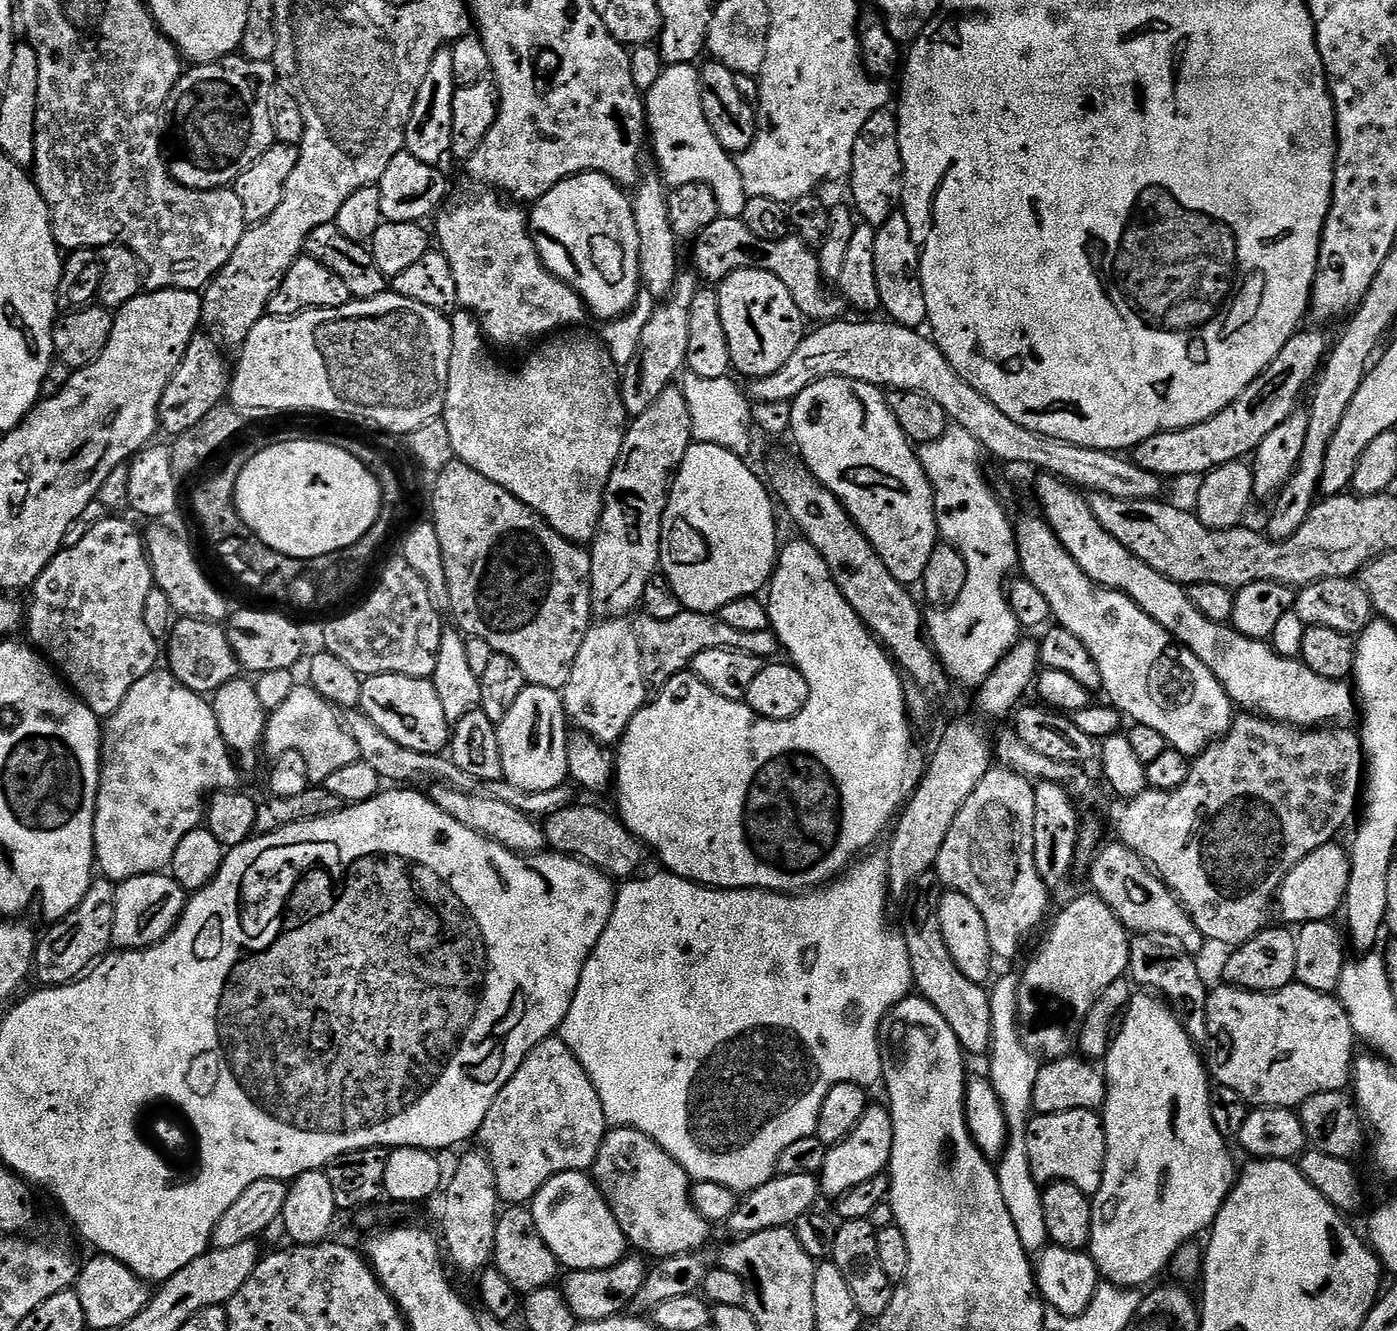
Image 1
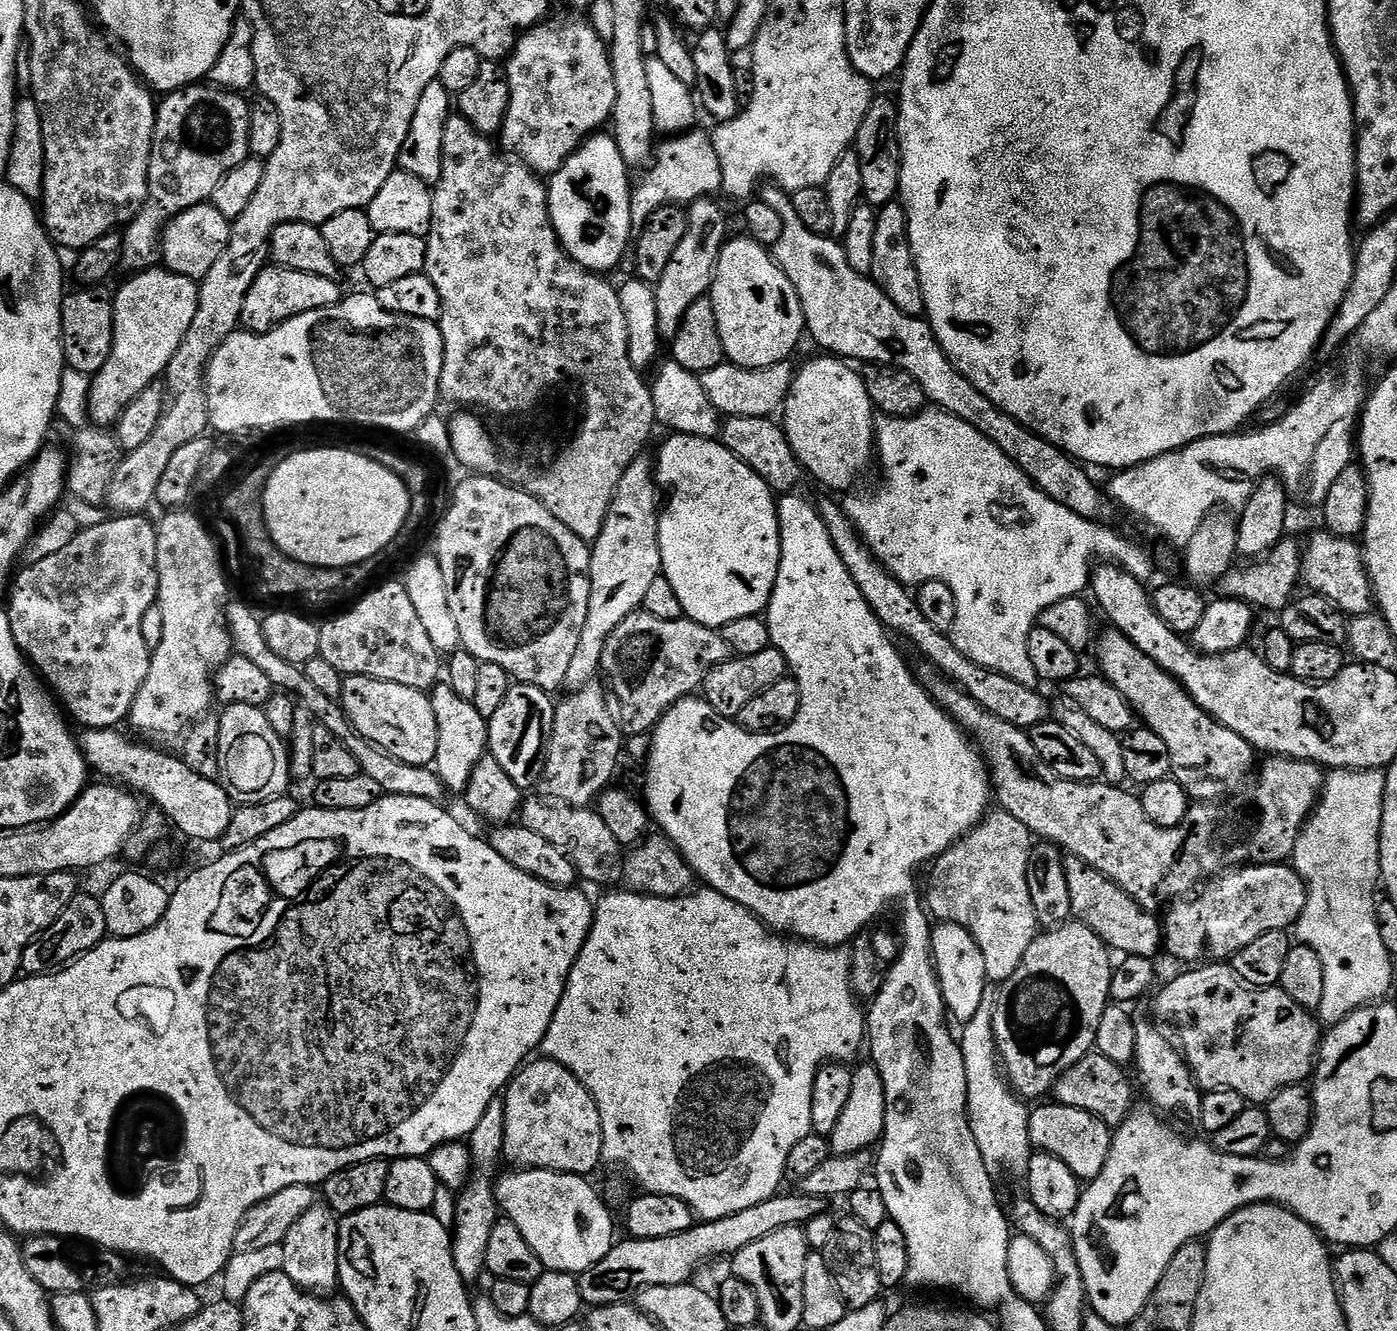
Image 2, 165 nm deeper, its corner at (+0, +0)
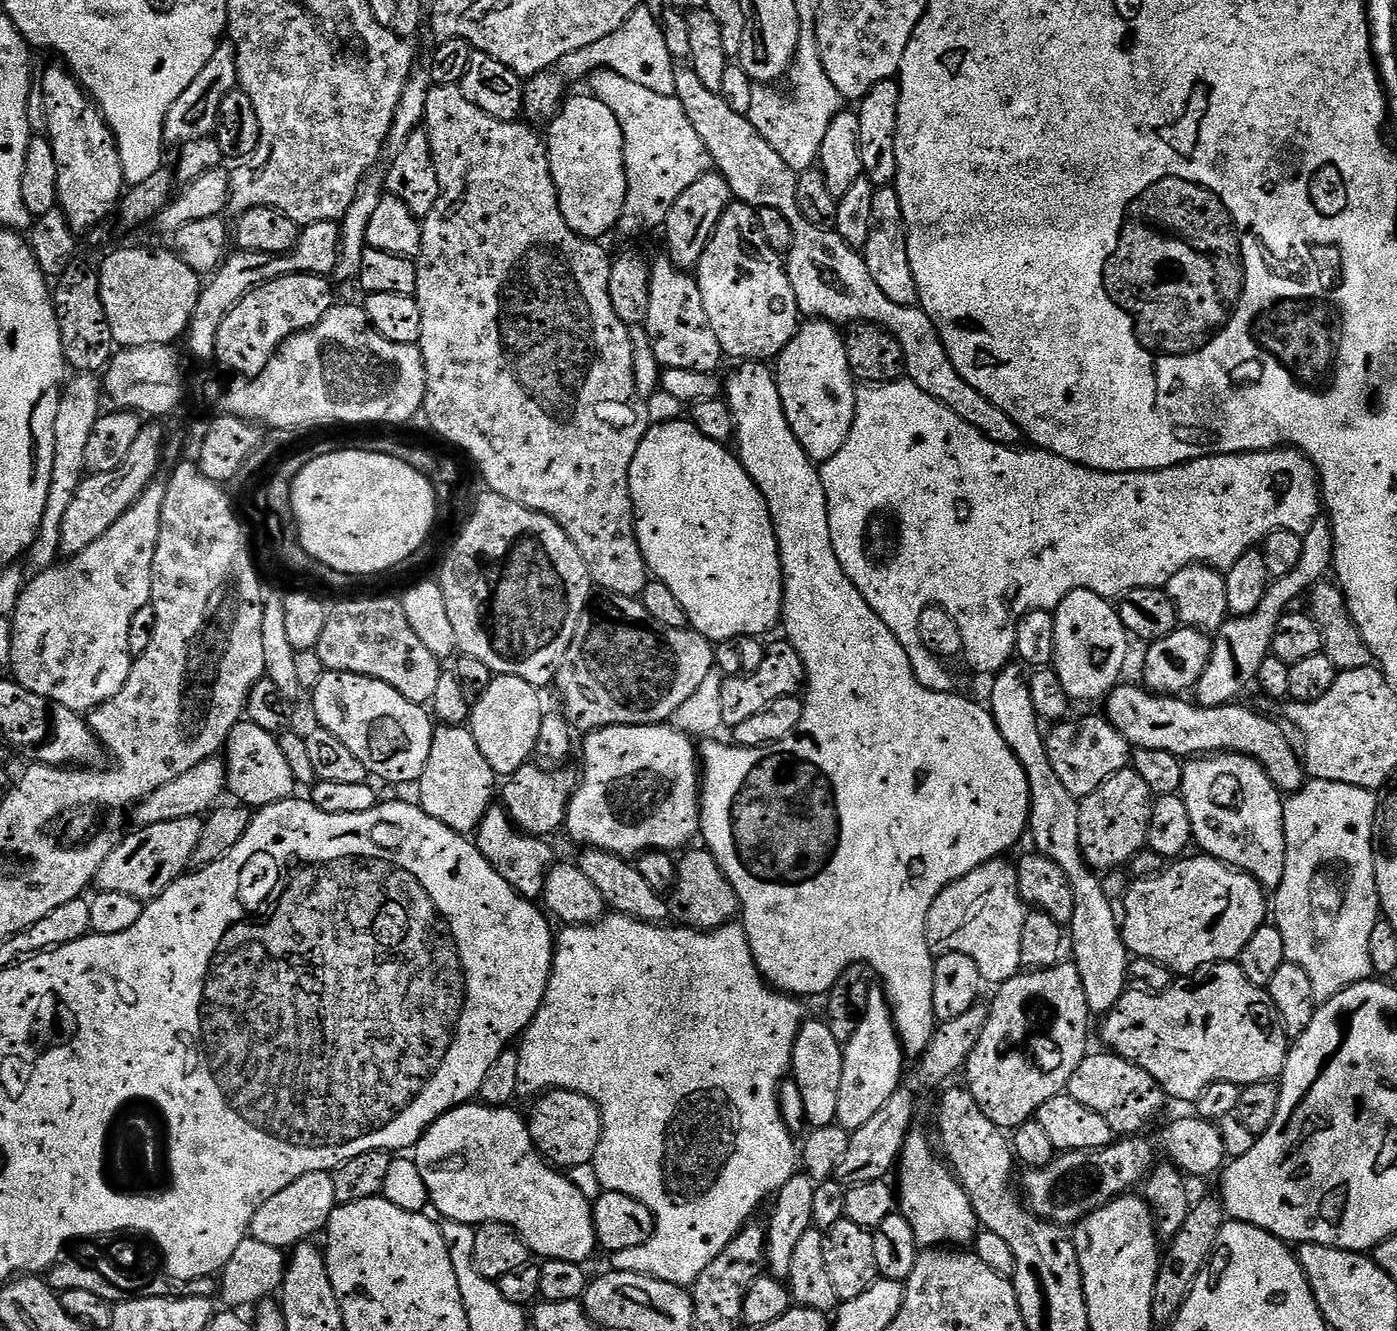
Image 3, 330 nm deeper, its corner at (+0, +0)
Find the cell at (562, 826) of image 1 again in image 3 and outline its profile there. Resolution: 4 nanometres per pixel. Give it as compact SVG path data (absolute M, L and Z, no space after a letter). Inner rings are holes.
M689 847L683 853L685 856L679 857L676 865L676 884L667 897L668 911L677 925L712 932L724 924L733 923L741 915L740 899L707 847L696 847Z

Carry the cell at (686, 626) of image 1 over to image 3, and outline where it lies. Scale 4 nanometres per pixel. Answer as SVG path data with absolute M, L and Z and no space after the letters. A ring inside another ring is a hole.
M611 594L603 598L605 600L597 599L589 603L582 614L574 642L570 642L570 650L566 650L566 658L555 678L555 687L560 687L560 696L564 699L564 715L580 734L610 726L638 726L671 721L675 711L716 668L713 641L692 631L691 627L671 629L670 626L663 625L639 599Z

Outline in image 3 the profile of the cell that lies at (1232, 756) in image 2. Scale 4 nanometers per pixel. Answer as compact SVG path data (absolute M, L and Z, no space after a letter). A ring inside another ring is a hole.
M1236 752L1189 759L1179 795L1190 810L1192 838L1203 855L1250 873L1266 890L1279 888L1286 870L1284 800L1257 760Z

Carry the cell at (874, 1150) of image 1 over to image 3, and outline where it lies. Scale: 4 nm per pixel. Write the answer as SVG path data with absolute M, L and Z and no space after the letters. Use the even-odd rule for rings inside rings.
M883 987L870 988L860 1025L854 1036L843 1045L843 1050L842 1087L838 1090L836 1123L851 1134L866 1126L866 1122L870 1122L870 1118L874 1118L874 1114L882 1110L888 1099L902 1087L902 1081L906 1076L906 1053L900 1042L900 1035L896 1032L893 1005Z

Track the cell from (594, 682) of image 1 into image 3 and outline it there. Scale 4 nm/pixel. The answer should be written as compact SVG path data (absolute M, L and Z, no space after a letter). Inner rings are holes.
M529 762L522 765L514 775L507 777L504 788L504 800L502 806L508 811L508 817L516 823L516 827L530 836L539 836L541 838L551 837L551 832L556 832L565 827L568 818L568 803L572 800L576 792L578 783L577 773L571 772L571 767L561 766L555 770L541 766L536 762Z

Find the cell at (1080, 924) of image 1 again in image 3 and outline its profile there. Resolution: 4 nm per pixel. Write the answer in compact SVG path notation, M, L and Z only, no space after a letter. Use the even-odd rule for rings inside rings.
M1061 962L1053 968L1021 971L1005 984L999 985L995 992L996 997L990 1000L982 1038L978 1038L978 1046L974 1046L966 1065L966 1087L974 1094L978 1106L982 1106L982 1114L986 1114L990 1122L994 1122L999 1128L1014 1130L1018 1125L1033 1119L1042 1102L1061 1095L1067 1089L1070 1074L1078 1070L1078 1062L1082 1062L1090 1052L1090 1013L1086 990L1082 990L1082 978L1072 962Z

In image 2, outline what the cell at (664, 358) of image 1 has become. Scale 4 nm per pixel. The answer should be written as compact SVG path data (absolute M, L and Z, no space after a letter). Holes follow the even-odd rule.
M716 198L695 200L687 209L688 229L686 238L674 250L674 258L662 270L662 278L654 286L657 300L657 330L664 338L676 336L686 310L696 300L703 300L712 291L712 279L716 273L716 263L720 252L729 239L728 220L724 208Z

